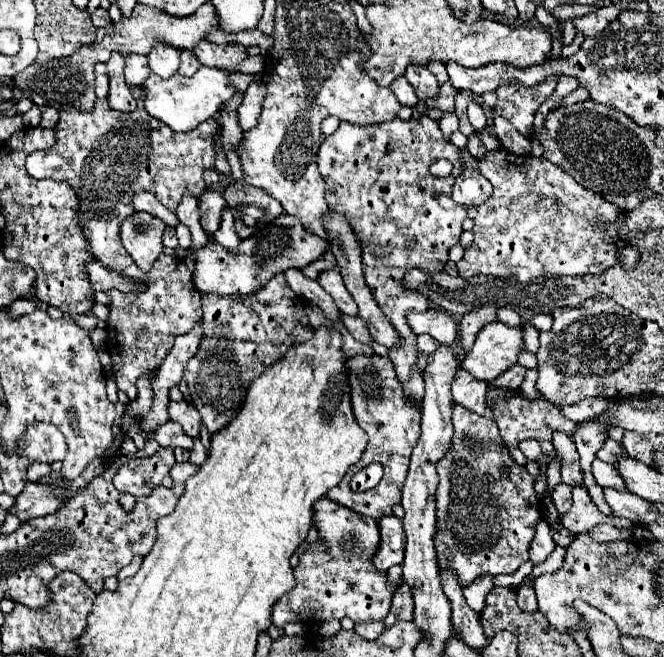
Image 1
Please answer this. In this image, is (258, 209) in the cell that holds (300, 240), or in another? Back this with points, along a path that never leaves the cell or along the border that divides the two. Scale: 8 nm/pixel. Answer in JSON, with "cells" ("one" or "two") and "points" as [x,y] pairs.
{"cells":"two","points":[[241,240],[247,239],[248,237],[257,234],[257,232],[261,230],[263,226],[272,224],[278,217],[280,217],[280,215],[285,214]]}

